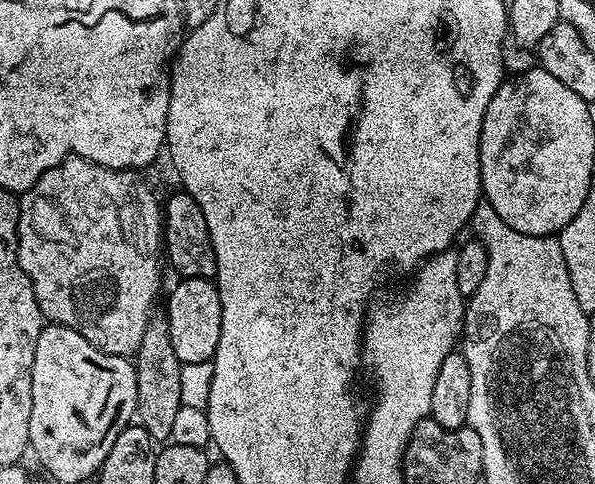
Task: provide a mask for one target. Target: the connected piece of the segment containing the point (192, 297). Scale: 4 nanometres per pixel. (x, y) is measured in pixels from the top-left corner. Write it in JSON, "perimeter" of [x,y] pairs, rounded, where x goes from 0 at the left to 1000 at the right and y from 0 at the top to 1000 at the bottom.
{"perimeter":[[[304,574],[284,607],[284,634],[274,640],[284,663],[287,719],[306,752],[353,746],[368,719],[368,686],[375,686],[375,628],[368,620],[363,581],[350,574]]]}

